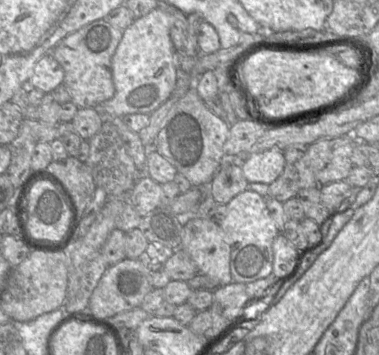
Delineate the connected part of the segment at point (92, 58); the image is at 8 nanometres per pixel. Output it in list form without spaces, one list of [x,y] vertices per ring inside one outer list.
[[[106,19],[94,20],[59,41],[50,53],[62,66],[64,85],[71,95],[71,102],[79,108],[94,108],[115,95],[112,76],[112,58],[122,39],[123,30]]]

